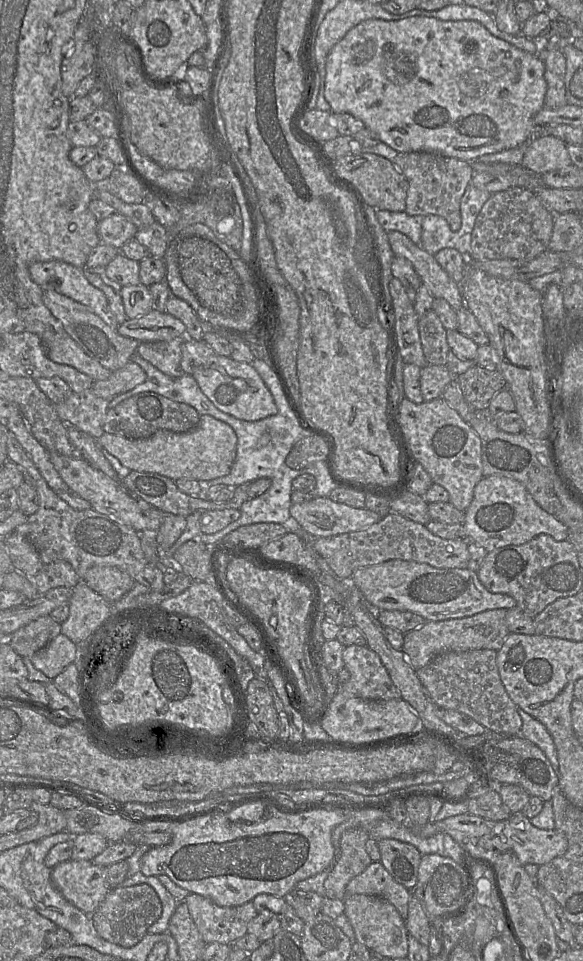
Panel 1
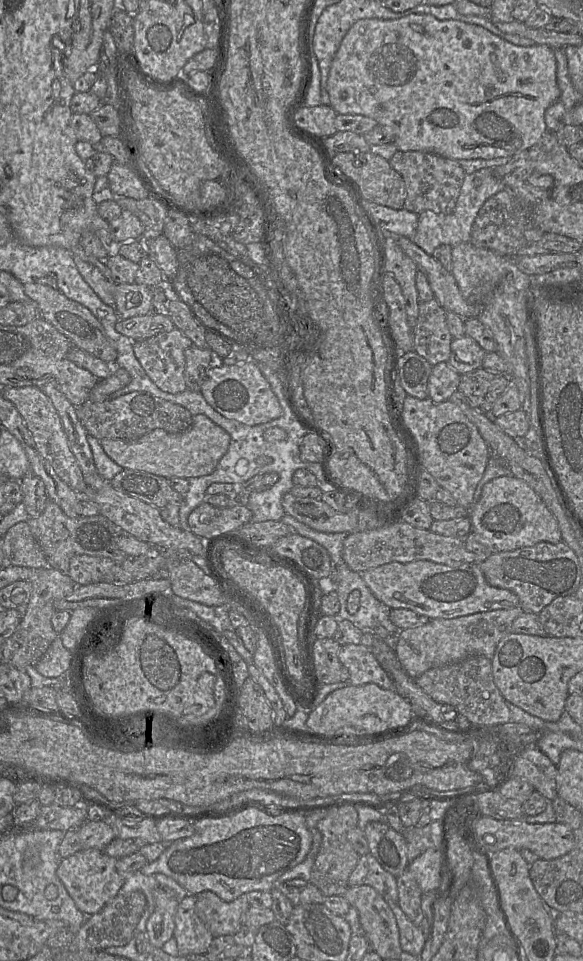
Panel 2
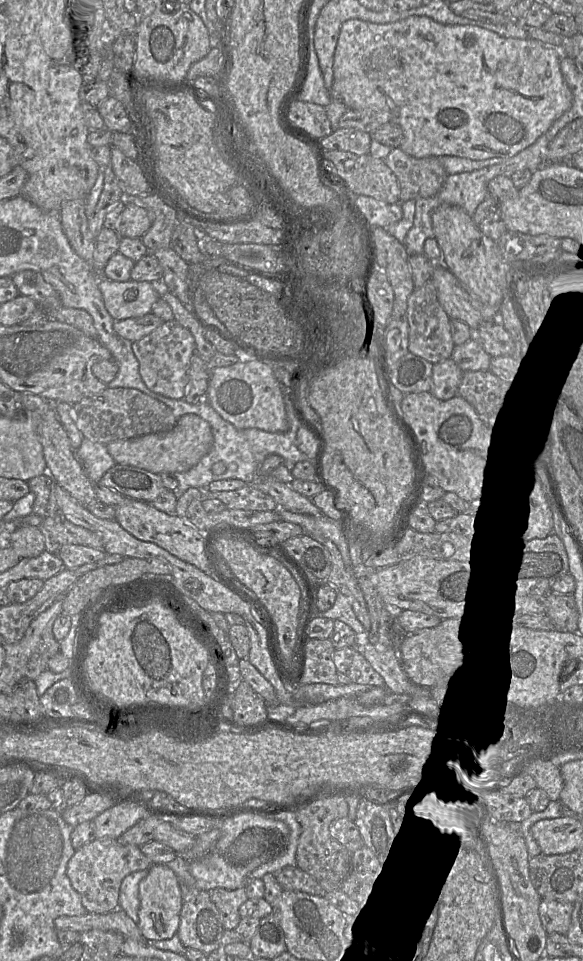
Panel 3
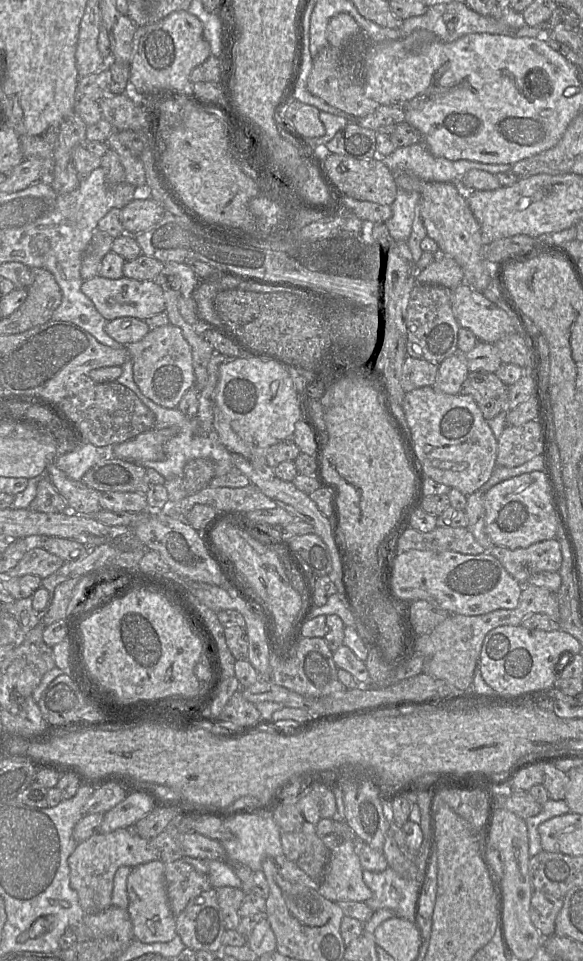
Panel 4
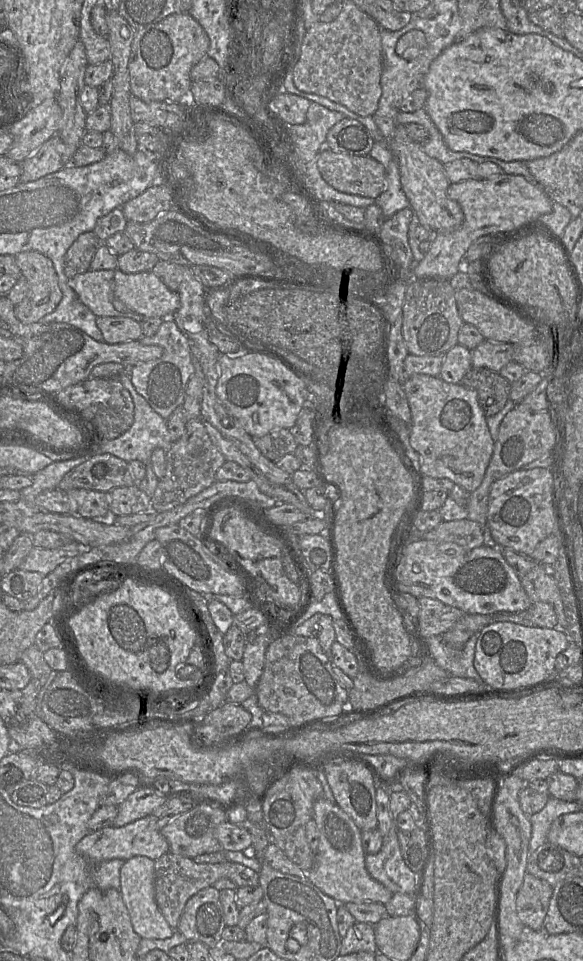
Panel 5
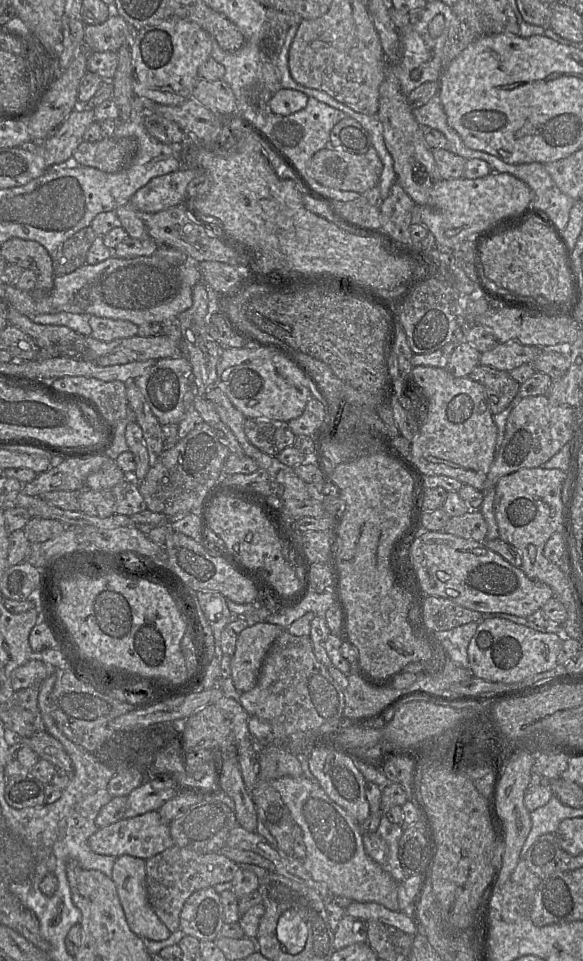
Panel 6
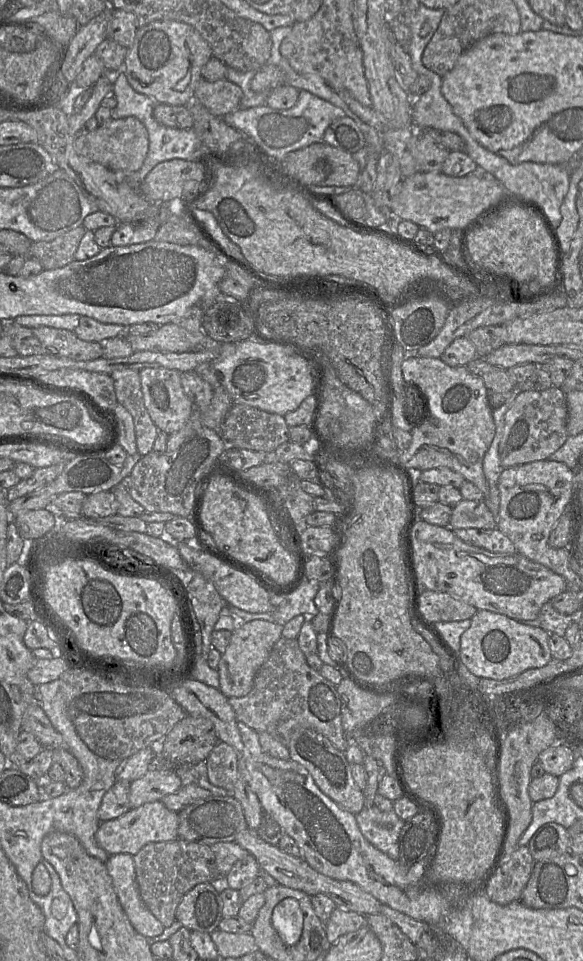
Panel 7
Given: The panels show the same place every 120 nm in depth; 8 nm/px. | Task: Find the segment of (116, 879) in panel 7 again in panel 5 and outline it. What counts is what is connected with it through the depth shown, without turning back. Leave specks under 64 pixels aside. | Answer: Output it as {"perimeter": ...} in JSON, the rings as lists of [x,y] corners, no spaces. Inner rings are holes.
{"perimeter":[[[134,856],[125,860],[120,869],[120,887],[133,930],[145,939],[167,939],[172,937],[174,929],[168,924],[155,901],[154,860],[146,856]]]}

